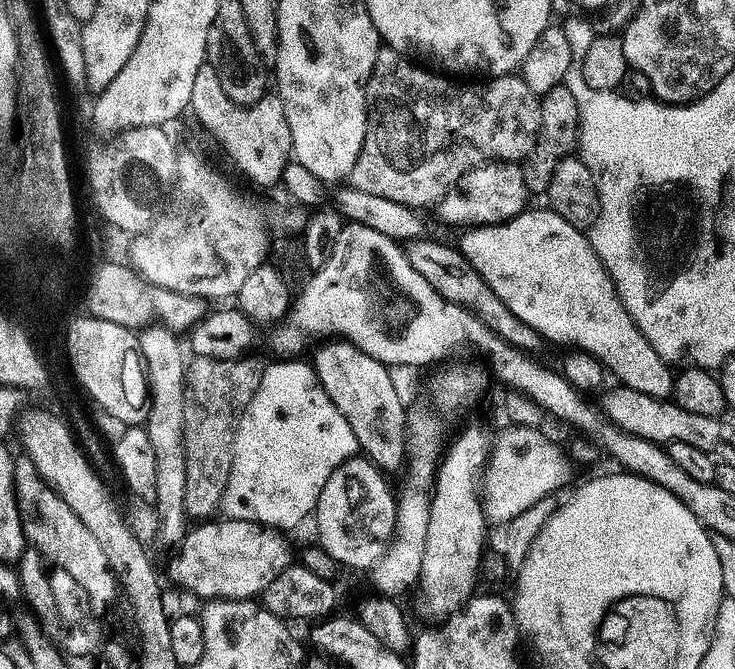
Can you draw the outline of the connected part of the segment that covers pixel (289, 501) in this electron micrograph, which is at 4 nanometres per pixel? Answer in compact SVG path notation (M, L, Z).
M284 358L279 361L281 364L271 365L269 363L265 367L262 382L250 402L247 414L242 418L242 426L238 426L240 440L235 446L238 449L238 467L229 478L229 486L225 491L222 505L223 515L227 519L245 520L246 522L264 525L267 529L285 530L284 528L296 528L307 516L309 519L315 513L318 502L322 498L322 490L326 490L326 482L330 482L334 470L338 470L345 462L357 455L358 445L354 436L354 430L350 428L350 422L340 413L338 406L326 394L326 390L321 388L315 367L311 363L303 364L302 361L296 359Z

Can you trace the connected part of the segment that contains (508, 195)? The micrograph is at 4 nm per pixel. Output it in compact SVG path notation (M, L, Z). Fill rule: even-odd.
M497 162L483 164L472 172L467 172L455 186L448 191L438 205L440 216L448 224L459 230L488 227L505 224L529 211L530 193L526 186L524 169L519 163L506 164Z

